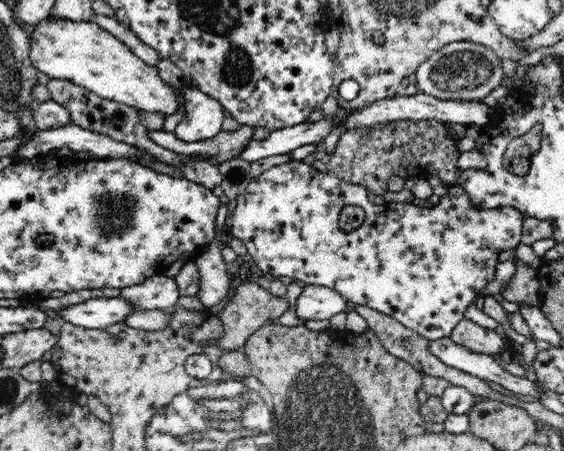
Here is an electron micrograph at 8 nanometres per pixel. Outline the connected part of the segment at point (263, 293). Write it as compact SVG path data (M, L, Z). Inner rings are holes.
M244 282L236 287L234 297L227 302L224 310L218 315L223 323L225 332L219 339L219 346L223 351L232 351L244 347L246 340L264 324L280 317L289 310L289 301L284 295L274 295L270 290L257 284L257 282Z

